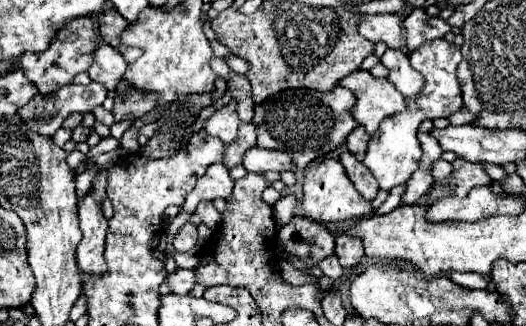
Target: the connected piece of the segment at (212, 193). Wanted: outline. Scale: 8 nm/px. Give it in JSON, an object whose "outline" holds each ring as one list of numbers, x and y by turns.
{"outline":[[214,164,208,172,196,182,194,190,186,196,184,212,194,212,200,200,214,200,214,198,230,198,234,188,234,180,228,174,228,168,222,164]]}

